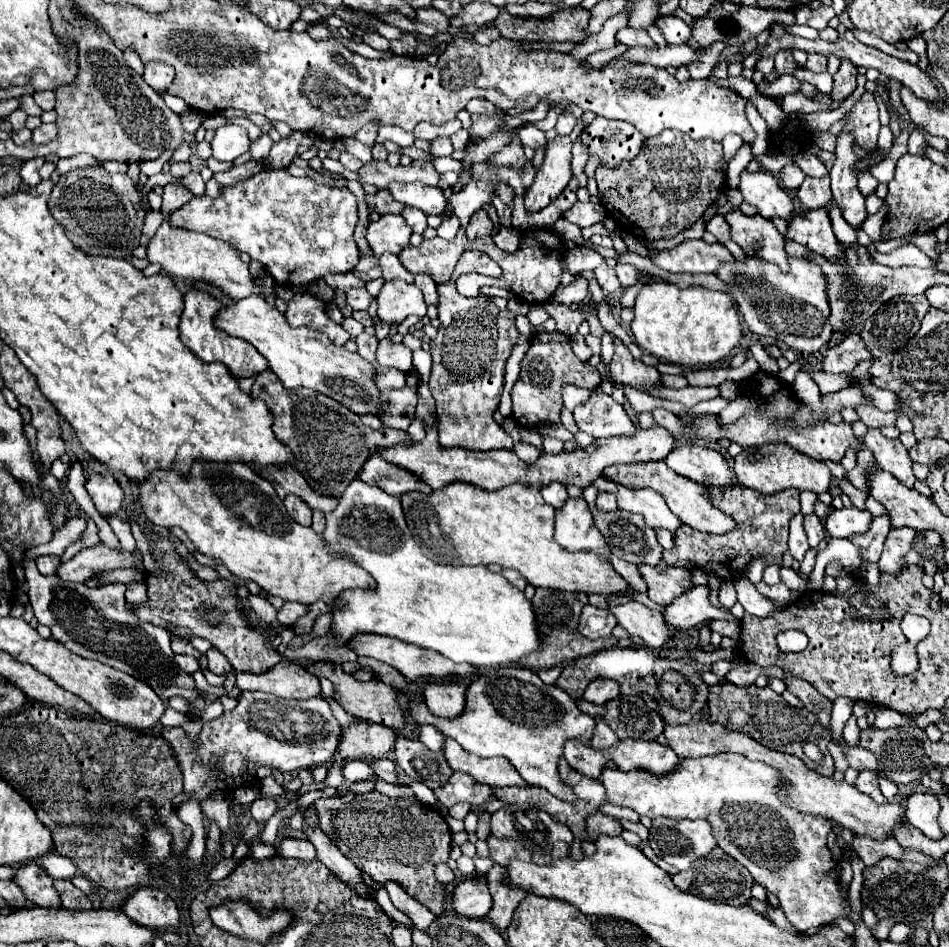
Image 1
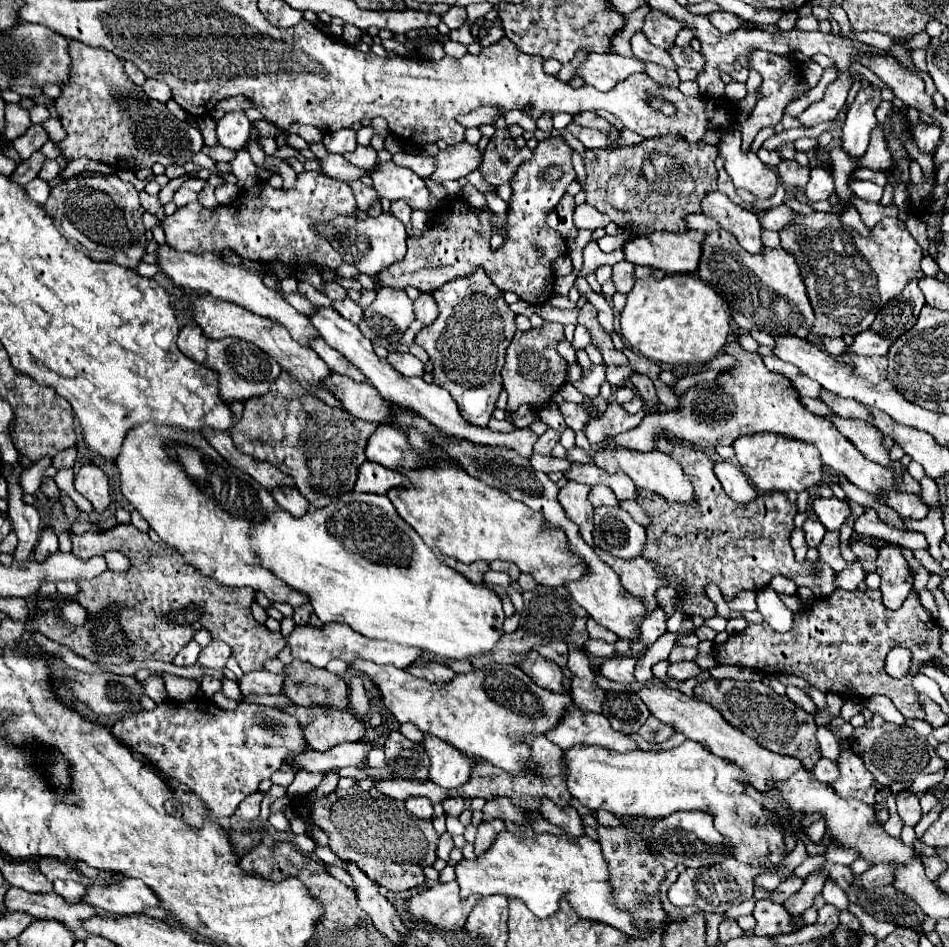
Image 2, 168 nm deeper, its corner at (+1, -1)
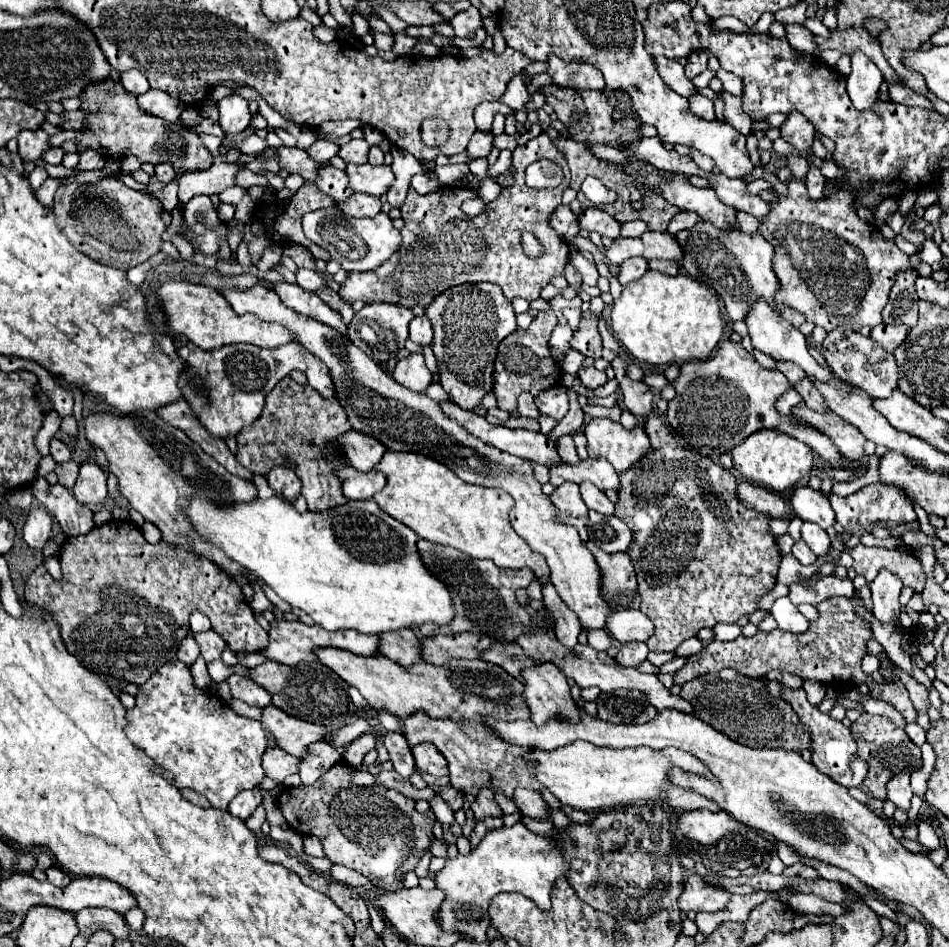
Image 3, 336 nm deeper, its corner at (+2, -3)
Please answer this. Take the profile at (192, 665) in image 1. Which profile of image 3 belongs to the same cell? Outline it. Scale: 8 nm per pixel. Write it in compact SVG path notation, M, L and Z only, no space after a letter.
M188 635L178 649L178 659L168 661L162 665L154 675L140 685L140 693L136 697L136 707L126 711L126 735L154 761L156 773L172 773L172 785L178 789L192 789L204 795L214 809L228 811L228 803L244 789L254 789L266 777L262 767L262 755L268 749L268 731L262 729L260 721L238 717L224 701L210 695L208 691L200 691L192 683L192 675L186 665L192 665L200 657L198 643L194 637Z

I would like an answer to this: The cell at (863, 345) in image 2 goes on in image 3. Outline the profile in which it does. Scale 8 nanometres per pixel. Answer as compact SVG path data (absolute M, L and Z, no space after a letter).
M880 323L878 327L874 327L870 331L870 337L878 343L882 343L882 347L886 347L886 351L894 351L904 339L906 339L906 333L908 333L908 327L904 325L884 325Z

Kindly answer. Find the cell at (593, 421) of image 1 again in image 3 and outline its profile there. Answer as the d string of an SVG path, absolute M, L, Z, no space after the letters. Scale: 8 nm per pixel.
M556 385L550 387L548 391L542 391L536 399L536 405L540 409L540 413L550 415L552 419L560 421L566 413L568 413L568 397L566 397L566 387Z

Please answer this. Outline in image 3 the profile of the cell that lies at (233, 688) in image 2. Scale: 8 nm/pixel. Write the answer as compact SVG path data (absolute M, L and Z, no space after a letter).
M274 705L262 709L262 725L274 735L278 747L282 747L294 757L306 757L308 747L318 741L326 741L334 745L332 733L324 725L286 715L282 709Z

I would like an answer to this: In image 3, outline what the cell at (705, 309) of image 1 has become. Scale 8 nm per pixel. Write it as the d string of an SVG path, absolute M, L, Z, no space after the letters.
M648 271L642 279L628 283L620 299L614 301L610 329L634 359L650 365L682 365L694 359L708 359L724 333L724 323L718 297L708 287L686 273L668 277Z

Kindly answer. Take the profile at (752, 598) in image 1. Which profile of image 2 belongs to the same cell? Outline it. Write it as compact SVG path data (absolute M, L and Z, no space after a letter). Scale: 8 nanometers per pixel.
M765 587L757 593L757 607L765 617L765 623L771 625L775 631L791 631L793 611L779 599L779 595L771 587Z

